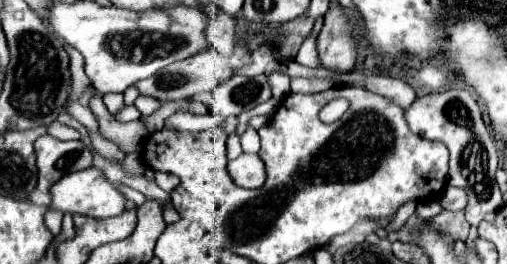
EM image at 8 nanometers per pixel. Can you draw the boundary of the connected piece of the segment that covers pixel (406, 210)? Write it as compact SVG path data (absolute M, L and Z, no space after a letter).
M416 200L406 202L406 204L404 204L404 206L402 206L402 208L396 212L396 218L394 218L394 220L392 220L392 222L390 222L386 228L392 228L392 230L394 230L394 228L400 228L400 226L404 224L404 220L408 220L408 216L410 216L410 214L416 210L416 204L418 204Z

